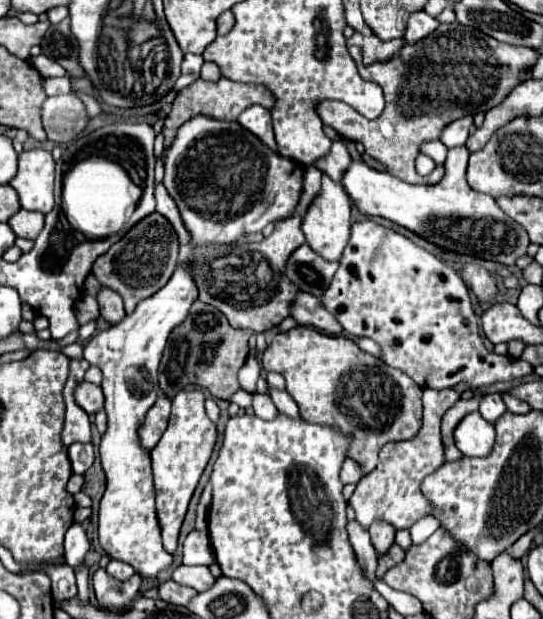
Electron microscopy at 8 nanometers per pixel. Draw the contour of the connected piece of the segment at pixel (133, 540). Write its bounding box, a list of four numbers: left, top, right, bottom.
[83,266,197,576]

